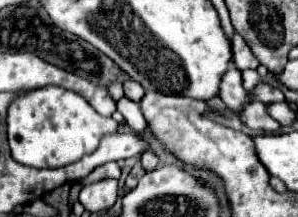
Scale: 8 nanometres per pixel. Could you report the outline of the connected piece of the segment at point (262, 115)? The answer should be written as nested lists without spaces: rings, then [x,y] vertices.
[[[249,104],[241,112],[241,122],[247,128],[259,130],[259,132],[277,132],[279,128],[279,124],[265,112],[265,104]]]

